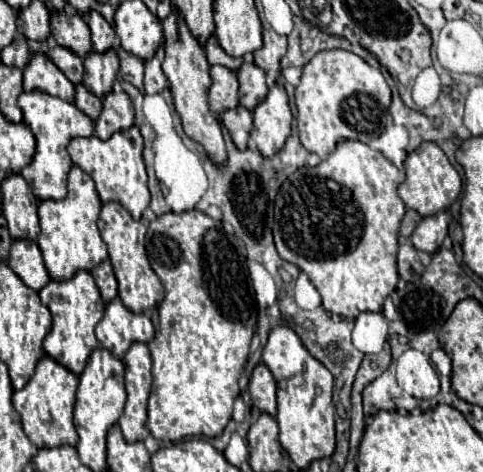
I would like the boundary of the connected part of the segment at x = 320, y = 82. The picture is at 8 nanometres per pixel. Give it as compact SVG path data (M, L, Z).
M343 49L319 51L305 67L295 87L297 129L303 147L325 159L339 141L357 139L369 143L381 135L391 103L391 89L377 67Z

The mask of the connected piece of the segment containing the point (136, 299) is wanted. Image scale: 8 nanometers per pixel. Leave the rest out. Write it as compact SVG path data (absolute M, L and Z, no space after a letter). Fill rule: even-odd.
M107 203L101 207L99 215L99 231L109 251L109 261L113 265L117 283L119 283L119 299L121 303L135 313L149 313L163 301L163 285L159 277L153 273L147 253L145 253L145 233L149 227L147 219L135 221L119 203Z

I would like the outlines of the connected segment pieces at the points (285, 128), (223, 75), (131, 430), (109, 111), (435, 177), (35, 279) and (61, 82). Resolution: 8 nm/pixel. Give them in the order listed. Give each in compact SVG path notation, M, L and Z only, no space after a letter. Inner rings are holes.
M277 83L273 89L269 89L267 97L263 103L257 105L253 111L253 131L251 131L251 141L259 149L263 157L275 155L275 151L281 151L287 135L291 135L291 109L287 101L285 89Z
M211 67L213 85L209 89L209 107L213 113L223 113L239 105L239 83L237 75L227 67Z
M133 343L123 357L123 365L125 365L127 403L119 419L119 427L127 443L137 443L149 437L145 421L147 421L147 399L151 393L151 353L147 345Z
M111 91L103 99L103 113L95 123L95 135L107 141L115 131L127 131L133 125L133 103L127 93Z
M421 143L405 161L405 181L399 185L399 197L421 217L435 215L449 207L461 193L461 177L435 143Z
M27 239L13 241L11 257L7 263L19 275L19 279L33 291L39 291L39 287L45 287L51 281L43 263L41 249L37 247L35 241Z
M31 55L31 63L23 69L23 87L25 91L59 95L69 103L75 101L75 85L45 55Z

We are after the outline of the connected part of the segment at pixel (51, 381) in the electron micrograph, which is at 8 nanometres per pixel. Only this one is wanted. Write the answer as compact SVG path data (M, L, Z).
M47 355L39 361L35 375L31 381L13 393L13 405L23 421L23 431L39 449L51 449L59 445L77 445L77 431L73 425L73 407L75 407L75 391L79 385L79 377L69 369L49 359Z

